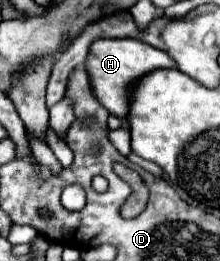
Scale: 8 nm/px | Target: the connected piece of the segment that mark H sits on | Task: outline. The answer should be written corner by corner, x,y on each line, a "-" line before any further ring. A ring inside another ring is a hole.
99,39
91,45
85,67
89,71
99,103
111,115
117,115
119,119
125,121
129,113
129,105
131,105
131,93
137,81
155,69
173,69
175,63
165,51
155,49
139,39

